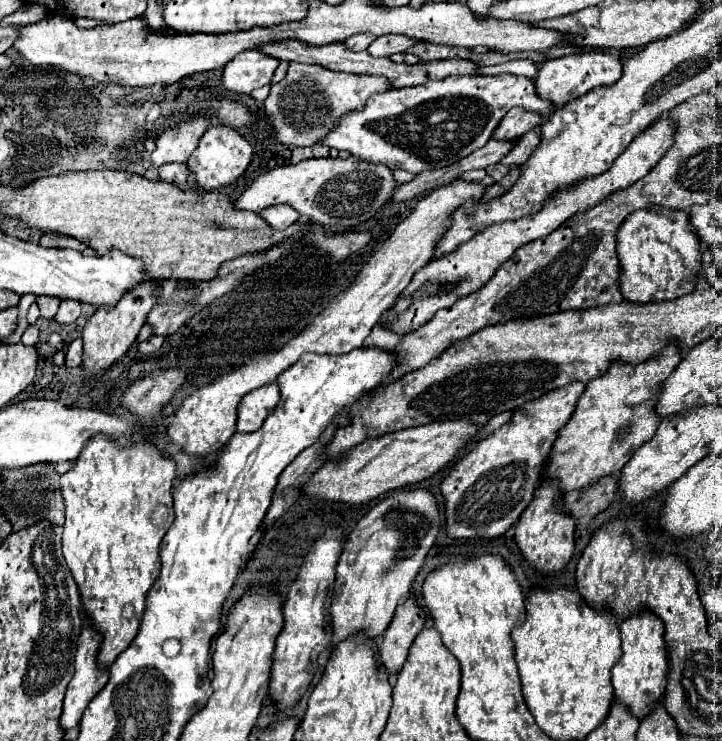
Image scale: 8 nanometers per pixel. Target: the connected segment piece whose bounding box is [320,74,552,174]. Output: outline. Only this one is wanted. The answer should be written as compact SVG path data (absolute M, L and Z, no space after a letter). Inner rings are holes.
M498 74L498 76L448 76L438 82L428 82L422 86L410 86L410 88L394 88L384 94L374 94L368 98L368 104L362 112L348 112L342 116L342 122L338 128L334 128L320 144L348 150L354 156L360 156L370 162L382 162L388 168L396 170L408 170L412 174L424 172L424 170L438 170L444 166L450 166L476 148L482 148L498 122L506 116L506 112L514 106L522 106L524 110L540 112L542 118L548 118L548 110L552 104L548 100L538 98L534 90L534 82L524 76L512 76L512 74Z

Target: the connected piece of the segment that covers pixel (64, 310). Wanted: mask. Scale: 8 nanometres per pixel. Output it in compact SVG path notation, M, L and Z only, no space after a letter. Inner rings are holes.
M62 300L60 308L58 308L56 316L54 316L54 320L58 324L72 324L80 316L80 310L82 310L80 302L76 302L76 300Z

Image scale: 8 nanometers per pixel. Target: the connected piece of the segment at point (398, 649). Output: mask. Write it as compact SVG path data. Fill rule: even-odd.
M410 596L400 608L396 608L396 614L388 630L380 636L378 656L388 674L396 674L402 668L408 650L416 634L422 630L422 626L424 626L424 612L418 608L416 598Z

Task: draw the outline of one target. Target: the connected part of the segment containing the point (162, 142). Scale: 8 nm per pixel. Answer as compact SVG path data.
M190 120L190 124L182 124L178 132L166 130L158 136L158 148L152 152L152 164L158 168L166 162L186 162L206 130L206 120Z

